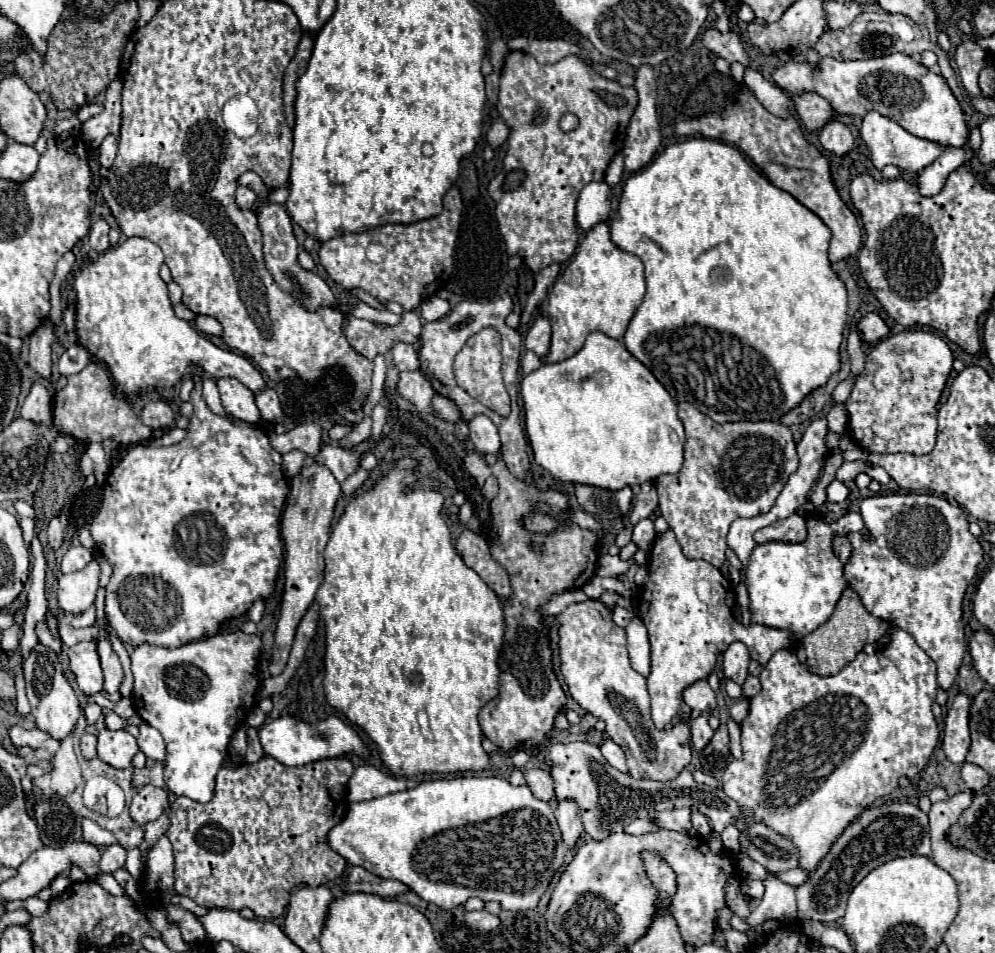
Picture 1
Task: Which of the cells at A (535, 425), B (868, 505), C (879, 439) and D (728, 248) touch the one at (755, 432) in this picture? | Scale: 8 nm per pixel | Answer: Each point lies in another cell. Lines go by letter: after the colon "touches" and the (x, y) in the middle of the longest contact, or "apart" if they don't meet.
A: touches (683, 446)
B: apart
C: apart
D: touches (724, 422)

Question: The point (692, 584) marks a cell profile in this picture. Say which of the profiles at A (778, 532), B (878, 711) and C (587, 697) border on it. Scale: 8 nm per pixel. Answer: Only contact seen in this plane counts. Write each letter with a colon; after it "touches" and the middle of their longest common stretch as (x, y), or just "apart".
A: apart
B: touches (776, 652)
C: touches (649, 708)

